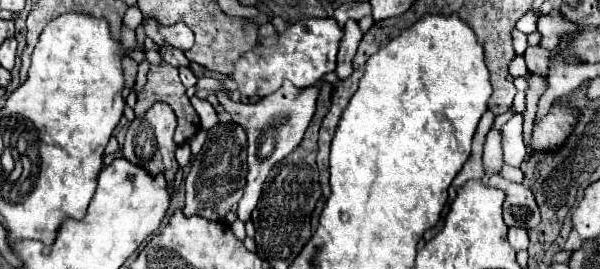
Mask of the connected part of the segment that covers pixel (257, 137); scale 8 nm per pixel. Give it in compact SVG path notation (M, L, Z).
M284 81L282 89L260 99L258 103L240 103L240 101L236 103L230 99L230 91L226 91L226 89L218 89L218 91L214 91L214 95L218 97L218 103L232 115L232 121L238 121L248 133L248 175L246 175L244 195L236 209L238 219L246 222L250 219L250 213L254 211L254 207L262 195L262 187L264 187L264 181L266 181L270 169L300 145L304 131L308 129L314 109L316 109L318 87L298 89L298 87L290 85L290 81Z

